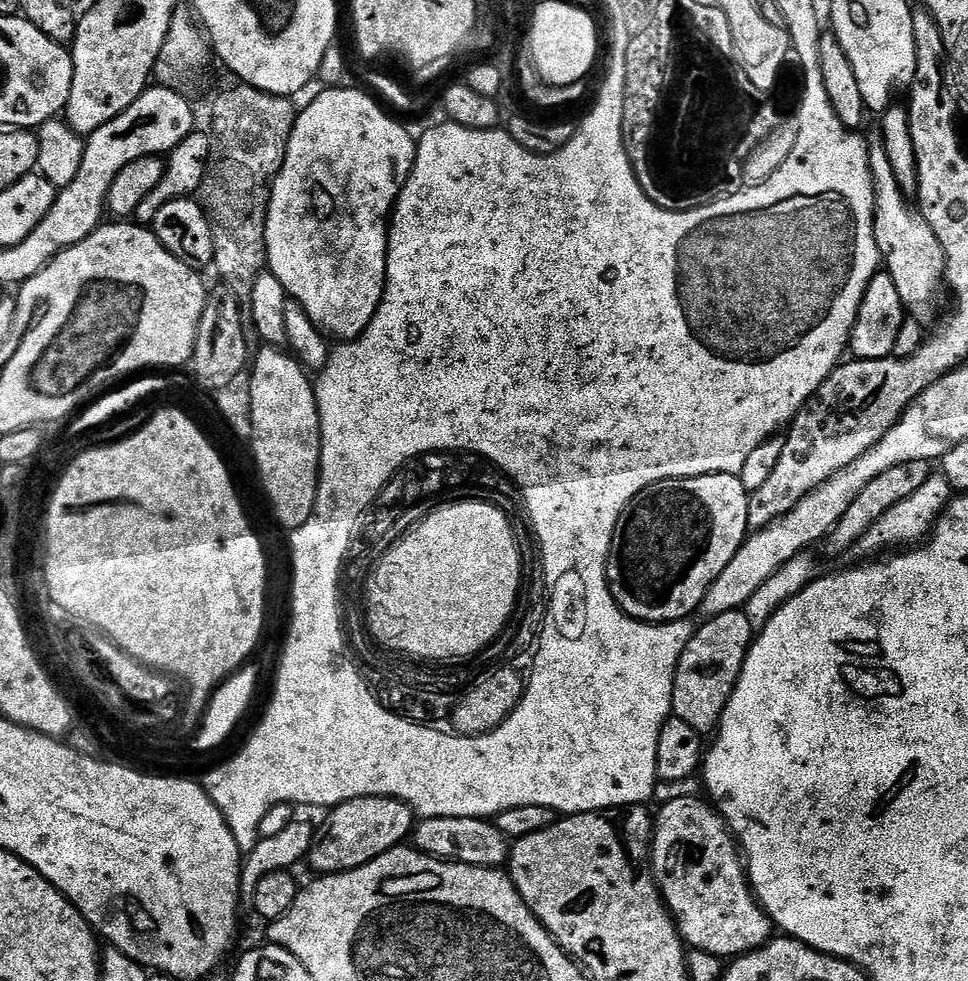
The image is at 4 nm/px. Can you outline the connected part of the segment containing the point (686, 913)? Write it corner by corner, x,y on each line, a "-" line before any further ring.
676,796
661,806
660,813
655,813
650,839
650,875
681,940
689,949
708,952
719,958
745,956
773,939
772,917
760,907
752,894
741,853
724,818
705,801
704,804
692,796

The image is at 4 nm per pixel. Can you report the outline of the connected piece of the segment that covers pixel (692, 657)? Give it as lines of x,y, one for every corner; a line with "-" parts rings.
739,608
717,616
707,617
705,624
693,631
686,650
676,667
672,687
672,715
694,726
701,734
708,734
720,722
720,715
730,698
736,679
744,665
744,655
754,639
754,627
747,614

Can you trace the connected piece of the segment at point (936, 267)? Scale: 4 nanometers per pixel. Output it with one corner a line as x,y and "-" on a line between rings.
869,143
866,155
868,170
872,174
872,229
883,267
890,278
894,278
894,286
898,286
898,298
902,298
907,315
911,319
913,316
920,324
931,325
937,319
936,299
940,296
940,288
942,292
944,248
919,211
904,201
907,200
906,194
894,178
883,143

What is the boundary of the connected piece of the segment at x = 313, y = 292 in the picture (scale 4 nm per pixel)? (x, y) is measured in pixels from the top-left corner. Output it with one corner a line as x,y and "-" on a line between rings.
328,86
320,92
305,108
299,109
296,117
296,125
290,134
290,142
286,150
286,158
282,162
275,180
270,185
270,195
268,198
268,217
266,218
266,250
268,251
267,271
282,282
282,286
288,292
291,299
297,300
306,310
310,322
320,329
325,336
336,342
347,342
357,340
370,326
378,306
382,302
384,293
384,283
386,282
386,262
388,261
388,226
392,210
396,206
396,200
400,197
400,191
404,189
404,183
408,180
408,175
412,173
412,167
416,161
417,141
412,140
412,136
395,120
392,116
387,116
381,105
367,91
359,92
356,88
349,86

